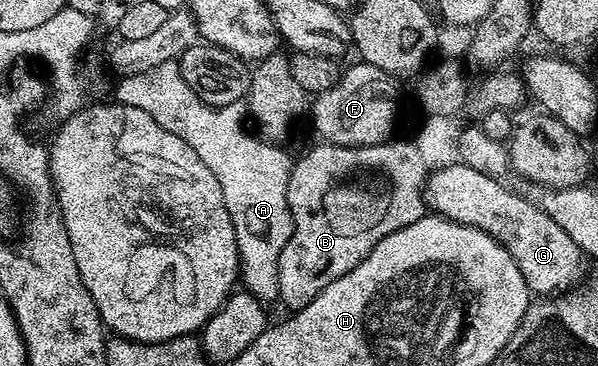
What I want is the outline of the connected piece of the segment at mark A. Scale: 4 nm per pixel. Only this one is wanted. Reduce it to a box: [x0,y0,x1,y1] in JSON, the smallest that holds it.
[168,74,293,274]

